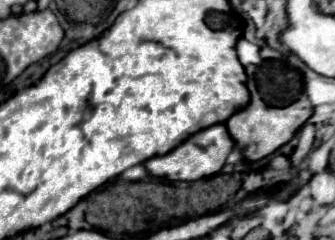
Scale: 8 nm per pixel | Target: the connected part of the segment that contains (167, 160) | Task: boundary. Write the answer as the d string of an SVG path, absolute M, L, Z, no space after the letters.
M212 125L208 129L202 129L196 135L188 137L188 141L180 143L170 153L148 159L144 163L144 167L154 177L164 177L164 179L170 179L170 181L198 181L202 177L210 177L210 175L218 173L222 169L228 153L232 151L232 147L234 147L234 141L230 139L226 125Z

